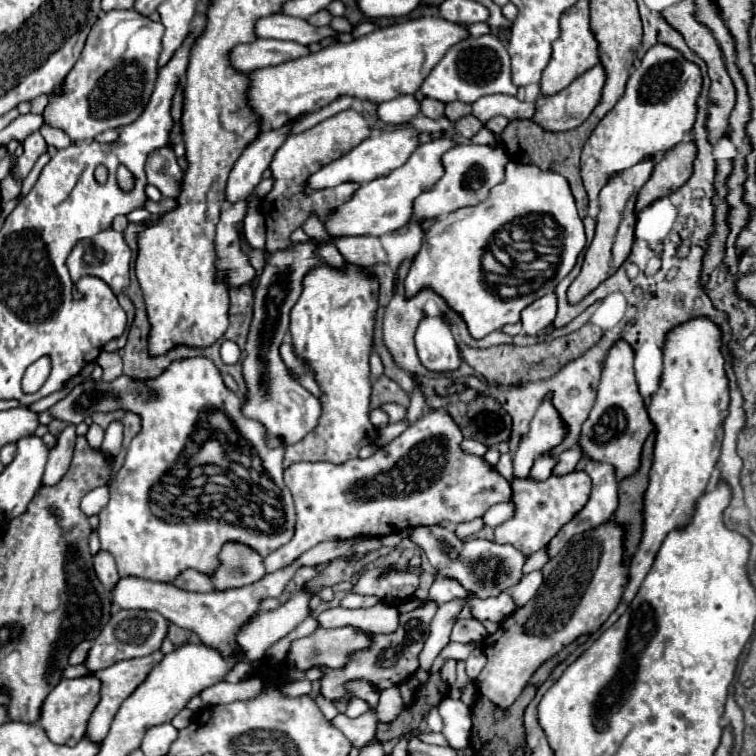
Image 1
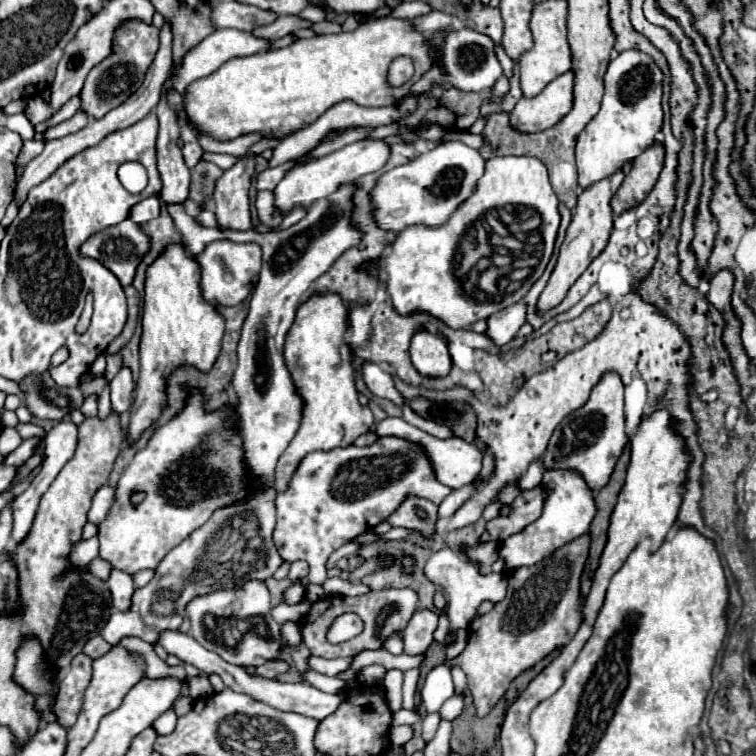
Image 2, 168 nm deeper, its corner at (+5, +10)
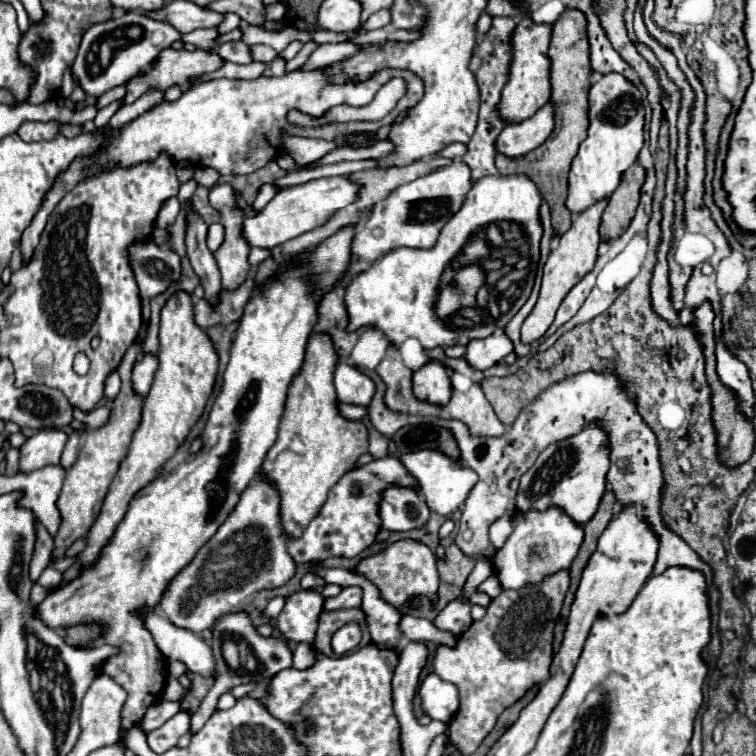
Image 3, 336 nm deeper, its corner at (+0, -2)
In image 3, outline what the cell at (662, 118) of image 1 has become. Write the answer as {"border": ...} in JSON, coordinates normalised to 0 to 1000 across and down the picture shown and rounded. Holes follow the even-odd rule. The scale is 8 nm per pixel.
{"border":[[[817,95],[802,98],[780,116],[780,169],[778,183],[767,190],[762,209],[757,212],[751,233],[751,265],[749,272],[757,280],[770,280],[786,267],[807,259],[823,238],[823,230],[844,212],[852,196],[852,164],[854,164],[854,116],[839,114]]]}

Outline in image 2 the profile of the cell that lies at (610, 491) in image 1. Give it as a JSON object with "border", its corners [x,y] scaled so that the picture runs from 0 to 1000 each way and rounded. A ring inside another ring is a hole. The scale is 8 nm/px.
{"border":[[[726,622],[718,627],[716,646],[726,646],[726,656],[721,656],[721,672],[716,683],[692,698],[689,704],[660,717],[660,738],[668,743],[668,757],[681,757],[689,749],[713,746],[718,738],[729,735],[737,725],[771,709],[779,701],[779,693],[787,683],[787,661],[784,651],[776,640],[755,622]]]}

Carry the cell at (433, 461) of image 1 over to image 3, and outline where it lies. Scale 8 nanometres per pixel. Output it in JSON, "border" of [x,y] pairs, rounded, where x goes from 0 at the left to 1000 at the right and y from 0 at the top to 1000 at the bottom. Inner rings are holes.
{"border":[[[508,603],[481,616],[460,622],[434,651],[434,659],[423,680],[415,688],[410,688],[399,709],[381,712],[378,717],[381,733],[389,738],[392,746],[402,746],[410,741],[431,741],[439,735],[458,735],[458,738],[474,735],[481,725],[487,725],[495,717],[497,706],[503,704],[503,693],[505,693],[500,677],[503,661],[505,661],[505,651],[516,643],[537,643],[545,648],[556,646],[553,635],[521,603]]]}

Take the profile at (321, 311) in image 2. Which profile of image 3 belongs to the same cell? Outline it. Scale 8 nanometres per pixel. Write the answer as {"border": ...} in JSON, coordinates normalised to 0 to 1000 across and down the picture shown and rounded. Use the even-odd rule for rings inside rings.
{"border":[[[413,439],[399,487],[381,513],[368,579],[347,614],[347,624],[370,651],[370,677],[378,709],[399,706],[399,698],[421,680],[421,672],[426,672],[431,651],[481,598],[487,598],[487,566],[476,556],[460,556],[450,548],[442,513],[444,484],[447,468],[437,444],[431,439]]]}

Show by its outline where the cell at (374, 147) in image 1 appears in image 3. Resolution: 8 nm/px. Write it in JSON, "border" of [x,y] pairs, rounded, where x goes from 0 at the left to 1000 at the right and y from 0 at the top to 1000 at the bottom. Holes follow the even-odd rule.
{"border":[[[463,233],[423,235],[386,249],[373,249],[344,283],[323,291],[323,315],[331,325],[347,328],[362,328],[368,323],[376,323],[384,315],[392,315],[407,304],[426,299],[444,278],[466,270],[474,262],[476,251],[479,243],[471,243],[468,238],[463,238]]]}

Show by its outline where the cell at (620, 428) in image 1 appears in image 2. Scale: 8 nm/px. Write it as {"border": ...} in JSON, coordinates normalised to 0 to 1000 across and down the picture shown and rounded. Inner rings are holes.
{"border":[[[806,492],[782,516],[782,526],[774,537],[755,545],[726,579],[724,595],[716,603],[718,622],[758,622],[763,624],[779,648],[790,651],[803,638],[829,585],[827,550],[824,550],[824,508],[816,495]]]}

